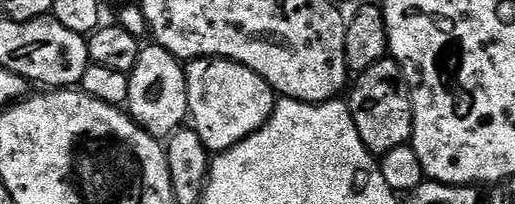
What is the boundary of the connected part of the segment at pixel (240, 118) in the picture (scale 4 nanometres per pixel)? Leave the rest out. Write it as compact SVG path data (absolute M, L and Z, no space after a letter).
M195 58L185 66L192 129L210 152L229 150L251 136L273 115L275 91L251 68L226 58Z

